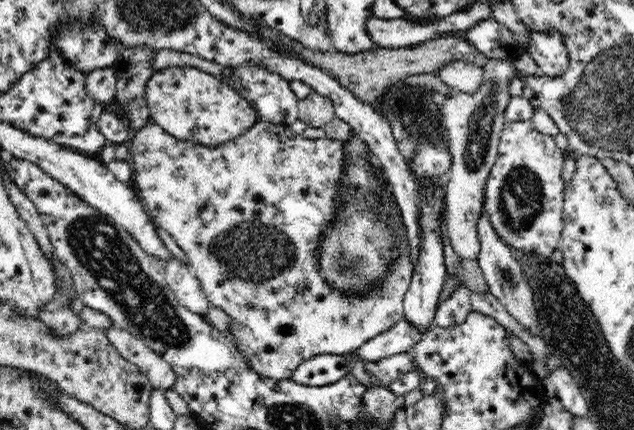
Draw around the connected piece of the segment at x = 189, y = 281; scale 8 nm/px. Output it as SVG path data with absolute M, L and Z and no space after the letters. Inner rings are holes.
M170 257L170 261L166 263L166 283L180 301L180 305L190 309L192 313L206 315L208 309L212 307L208 295L204 295L202 291L198 275L178 257Z

